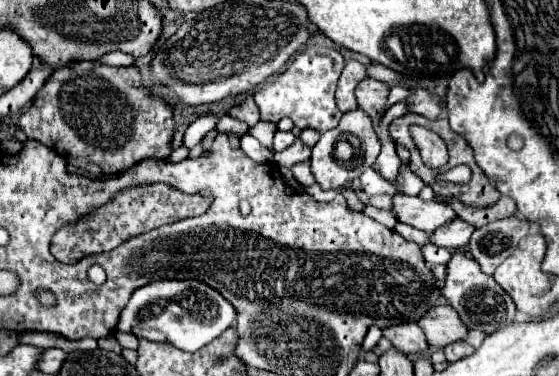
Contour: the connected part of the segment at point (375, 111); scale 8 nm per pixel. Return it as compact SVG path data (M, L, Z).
M364 78L356 86L358 106L364 108L364 112L368 112L374 118L374 122L378 122L382 118L384 104L388 98L388 90L390 90L388 84L372 80L372 78Z

